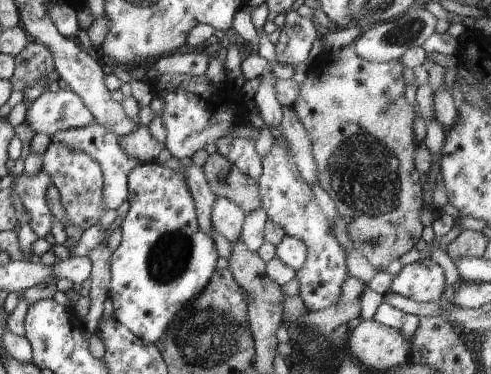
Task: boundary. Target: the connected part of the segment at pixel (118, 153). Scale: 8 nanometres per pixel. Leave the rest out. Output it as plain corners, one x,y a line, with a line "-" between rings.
98,122
90,123
88,127
82,129
67,129
53,133
52,141
66,143
74,151
84,151
100,164
104,177
104,205
106,209
118,209
124,201
128,199
128,173
140,164
138,159
132,159
126,155
126,151
120,147
120,137
106,127
100,127

